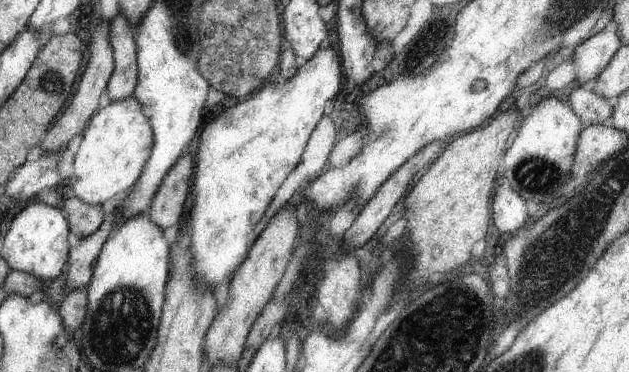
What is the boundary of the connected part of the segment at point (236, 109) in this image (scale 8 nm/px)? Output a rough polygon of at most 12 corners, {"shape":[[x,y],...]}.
{"shape":[[320,48],[203,130],[189,250],[230,283],[341,90]]}

